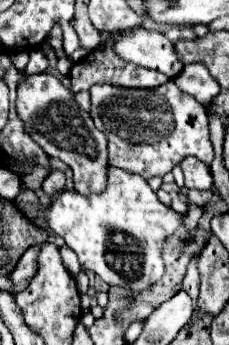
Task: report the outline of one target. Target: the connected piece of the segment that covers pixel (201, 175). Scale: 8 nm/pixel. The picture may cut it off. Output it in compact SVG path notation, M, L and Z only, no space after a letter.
M184 157L180 161L180 167L182 167L182 173L184 173L184 185L188 189L210 189L212 187L212 175L210 175L210 169L206 163L202 163L200 159L196 157Z

